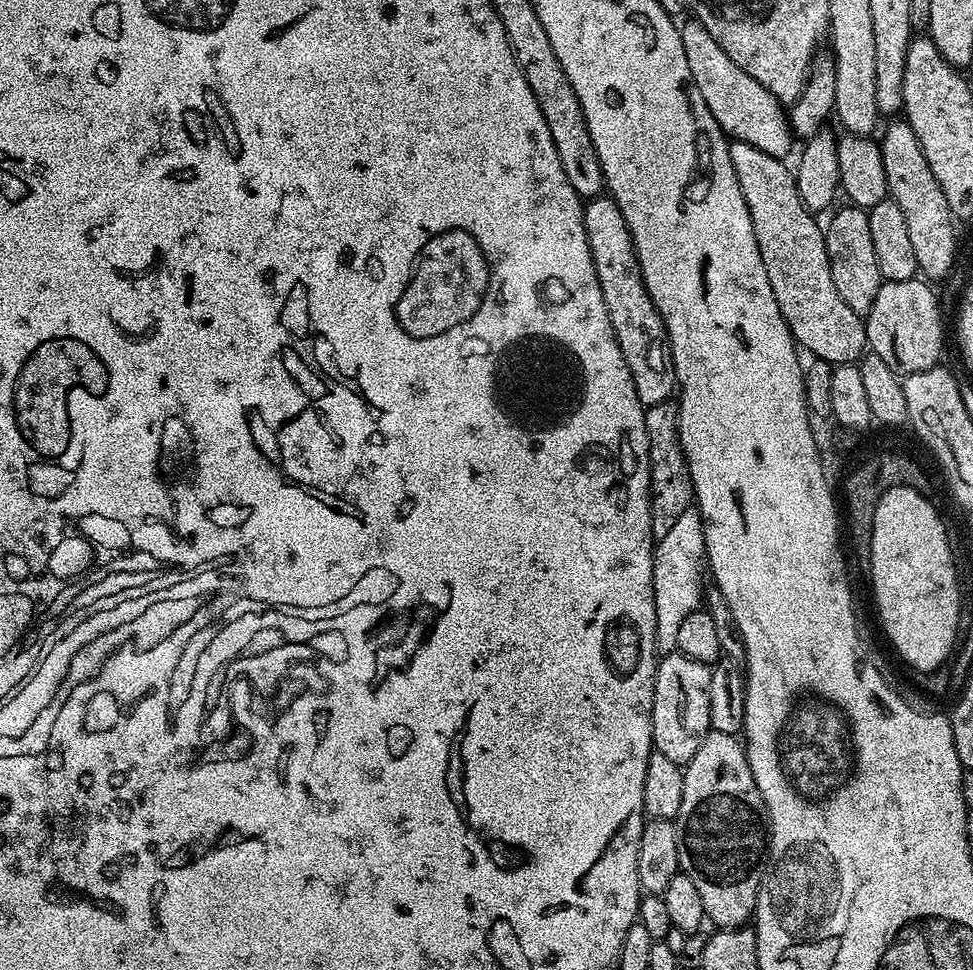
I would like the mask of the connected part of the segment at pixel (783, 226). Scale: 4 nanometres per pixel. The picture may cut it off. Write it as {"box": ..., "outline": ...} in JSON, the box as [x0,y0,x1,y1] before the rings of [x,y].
{"box":[728,139,868,366],"outline":[[[733,139],[728,149],[730,162],[734,162],[734,174],[738,174],[738,186],[742,186],[742,198],[746,198],[746,210],[750,210],[750,222],[754,222],[754,238],[758,238],[758,254],[762,254],[762,266],[766,266],[766,275],[770,277],[770,290],[774,290],[774,298],[778,298],[778,310],[782,310],[782,318],[786,318],[793,340],[805,353],[812,352],[808,354],[833,366],[857,363],[868,348],[865,321],[842,302],[834,287],[824,228],[816,225],[817,217],[802,202],[793,169],[789,165],[787,168],[783,159],[763,153],[744,141]]]}

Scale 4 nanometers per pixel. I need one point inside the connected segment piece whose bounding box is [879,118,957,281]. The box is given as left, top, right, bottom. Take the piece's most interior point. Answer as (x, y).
(910, 182)

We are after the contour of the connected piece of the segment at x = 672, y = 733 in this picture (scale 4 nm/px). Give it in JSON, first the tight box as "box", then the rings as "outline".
{"box":[652,650,712,765],"outline":[[[675,650],[659,657],[654,678],[652,703],[652,746],[666,754],[670,762],[685,765],[698,754],[702,738],[712,727],[710,722],[710,678],[712,668]]]}

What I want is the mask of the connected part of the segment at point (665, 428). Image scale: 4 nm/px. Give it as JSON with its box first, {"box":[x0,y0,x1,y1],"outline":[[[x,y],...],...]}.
{"box":[646,399,694,537],"outline":[[[671,399],[663,400],[646,409],[646,434],[648,435],[648,497],[650,498],[650,526],[653,537],[665,536],[681,514],[693,507],[694,493],[688,463],[680,445],[678,414]]]}

